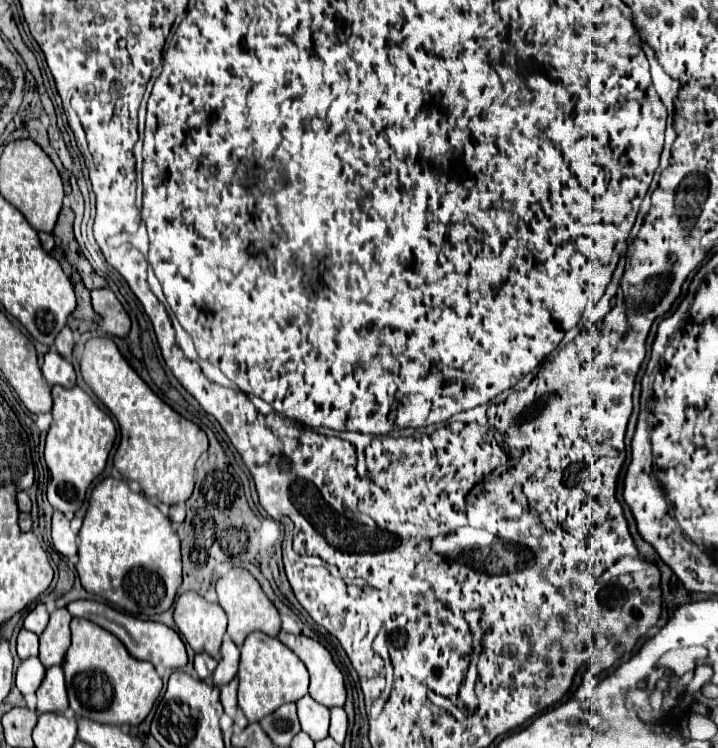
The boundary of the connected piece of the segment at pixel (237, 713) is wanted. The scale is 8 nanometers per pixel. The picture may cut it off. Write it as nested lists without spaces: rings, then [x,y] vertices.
[[[234,678],[230,684],[226,684],[224,688],[220,688],[220,700],[222,700],[222,706],[224,706],[224,712],[234,720],[234,724],[238,728],[246,728],[248,720],[244,716],[244,712],[240,710],[238,706],[238,700],[236,700],[236,690],[238,690],[238,678]]]

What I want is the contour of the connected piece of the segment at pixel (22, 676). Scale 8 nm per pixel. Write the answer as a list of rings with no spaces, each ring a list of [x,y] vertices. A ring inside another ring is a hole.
[[[38,658],[24,660],[18,666],[18,672],[16,672],[16,686],[18,686],[18,690],[24,696],[34,694],[38,690],[38,686],[42,684],[42,680],[44,680],[44,672],[46,672],[46,668],[42,666],[42,662]]]

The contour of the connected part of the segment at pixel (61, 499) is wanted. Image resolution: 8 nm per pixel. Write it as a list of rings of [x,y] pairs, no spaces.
[[[78,386],[74,388],[52,388],[54,408],[52,408],[52,426],[46,436],[44,458],[48,464],[48,488],[46,496],[54,510],[66,514],[68,518],[82,506],[86,490],[92,480],[104,470],[108,454],[116,440],[116,426],[112,418],[100,410],[94,400]]]

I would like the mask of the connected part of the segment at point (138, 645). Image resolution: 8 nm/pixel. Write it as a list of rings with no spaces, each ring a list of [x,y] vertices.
[[[76,600],[76,602],[70,602],[68,604],[68,612],[76,618],[86,618],[102,628],[106,628],[108,632],[112,632],[116,638],[122,640],[122,644],[128,648],[128,652],[138,658],[138,660],[148,660],[152,662],[156,668],[170,668],[170,670],[176,670],[176,668],[182,668],[186,666],[188,662],[188,656],[186,656],[186,646],[182,642],[182,638],[172,630],[168,628],[166,624],[160,624],[160,622],[150,622],[150,620],[140,620],[140,618],[134,618],[130,614],[124,614],[120,610],[114,610],[110,608],[108,604],[102,604],[102,602],[94,602],[94,600]]]

